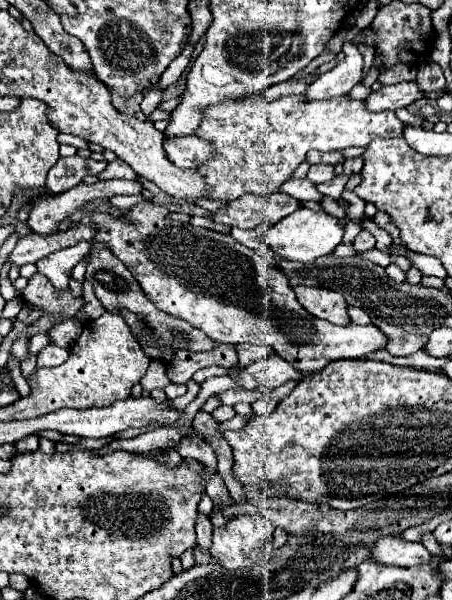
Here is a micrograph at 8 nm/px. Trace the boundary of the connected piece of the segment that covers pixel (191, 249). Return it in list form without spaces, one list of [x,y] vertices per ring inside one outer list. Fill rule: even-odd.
[[[153,202],[137,204],[123,218],[101,212],[91,214],[97,226],[95,240],[111,246],[111,252],[139,280],[145,296],[163,312],[191,322],[221,344],[265,344],[303,372],[319,372],[333,360],[363,358],[387,346],[389,338],[373,324],[359,326],[349,322],[347,326],[335,326],[309,316],[295,300],[287,276],[233,236],[167,222],[167,214],[163,206]]]

